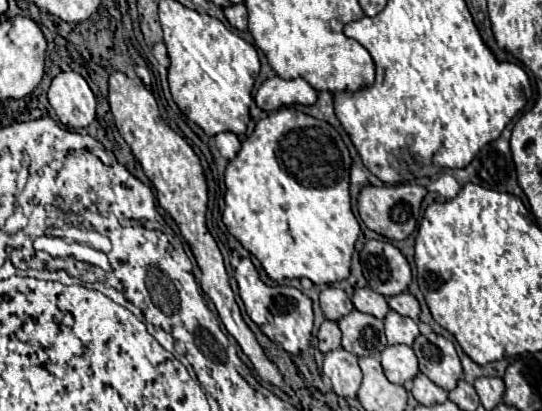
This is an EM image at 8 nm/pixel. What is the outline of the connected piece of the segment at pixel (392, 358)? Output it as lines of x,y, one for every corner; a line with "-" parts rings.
392,344
386,346
380,356
384,374
394,384
408,384
418,374
418,360
410,346

